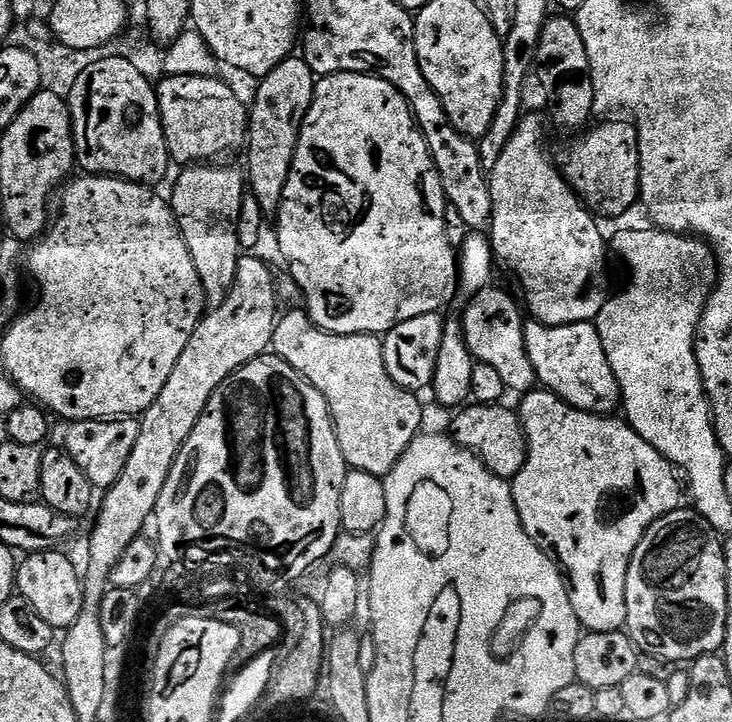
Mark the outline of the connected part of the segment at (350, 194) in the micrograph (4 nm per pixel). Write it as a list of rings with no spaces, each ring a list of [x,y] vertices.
[[[339,72],[317,79],[316,93],[304,125],[300,127],[290,178],[286,178],[286,190],[282,194],[280,211],[276,213],[274,223],[280,256],[284,259],[293,282],[304,291],[308,315],[323,332],[333,332],[339,336],[383,334],[410,318],[418,318],[418,314],[430,314],[443,309],[443,304],[451,298],[452,292],[454,296],[454,289],[458,284],[458,252],[446,234],[445,207],[442,182],[432,152],[428,148],[428,139],[420,133],[420,126],[416,123],[416,117],[413,116],[412,108],[404,95],[381,76],[363,72]]]

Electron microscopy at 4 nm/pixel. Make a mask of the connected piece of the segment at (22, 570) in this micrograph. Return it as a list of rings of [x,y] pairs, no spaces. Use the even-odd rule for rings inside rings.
[[[45,550],[25,555],[16,569],[16,592],[46,618],[53,630],[66,630],[84,612],[84,582],[72,560],[60,550]]]

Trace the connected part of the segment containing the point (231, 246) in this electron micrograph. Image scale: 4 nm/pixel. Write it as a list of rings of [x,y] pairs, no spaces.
[[[188,166],[172,188],[170,203],[178,226],[186,238],[190,258],[194,258],[194,270],[202,282],[204,299],[209,305],[221,304],[234,286],[242,249],[236,227],[238,214],[246,195],[246,176],[236,168],[212,168],[216,166]]]

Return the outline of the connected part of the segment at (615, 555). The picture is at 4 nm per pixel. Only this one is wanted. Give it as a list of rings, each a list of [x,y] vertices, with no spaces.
[[[547,390],[525,392],[521,400],[524,401],[521,402],[520,408],[518,407],[518,415],[520,421],[524,423],[524,433],[528,439],[528,453],[522,470],[518,470],[518,474],[513,476],[510,481],[518,518],[522,518],[522,526],[526,530],[526,534],[530,534],[532,541],[559,564],[560,571],[564,574],[564,583],[568,586],[570,606],[574,606],[574,614],[578,614],[581,629],[590,632],[621,631],[626,625],[626,574],[634,550],[650,525],[658,518],[673,512],[675,508],[681,507],[682,484],[678,479],[677,469],[662,453],[654,450],[654,446],[650,446],[650,442],[646,442],[646,438],[639,436],[629,426],[627,419],[619,418],[620,420],[616,420],[615,415],[599,416],[593,412],[580,410],[567,404],[565,400],[560,400],[553,392]]]

